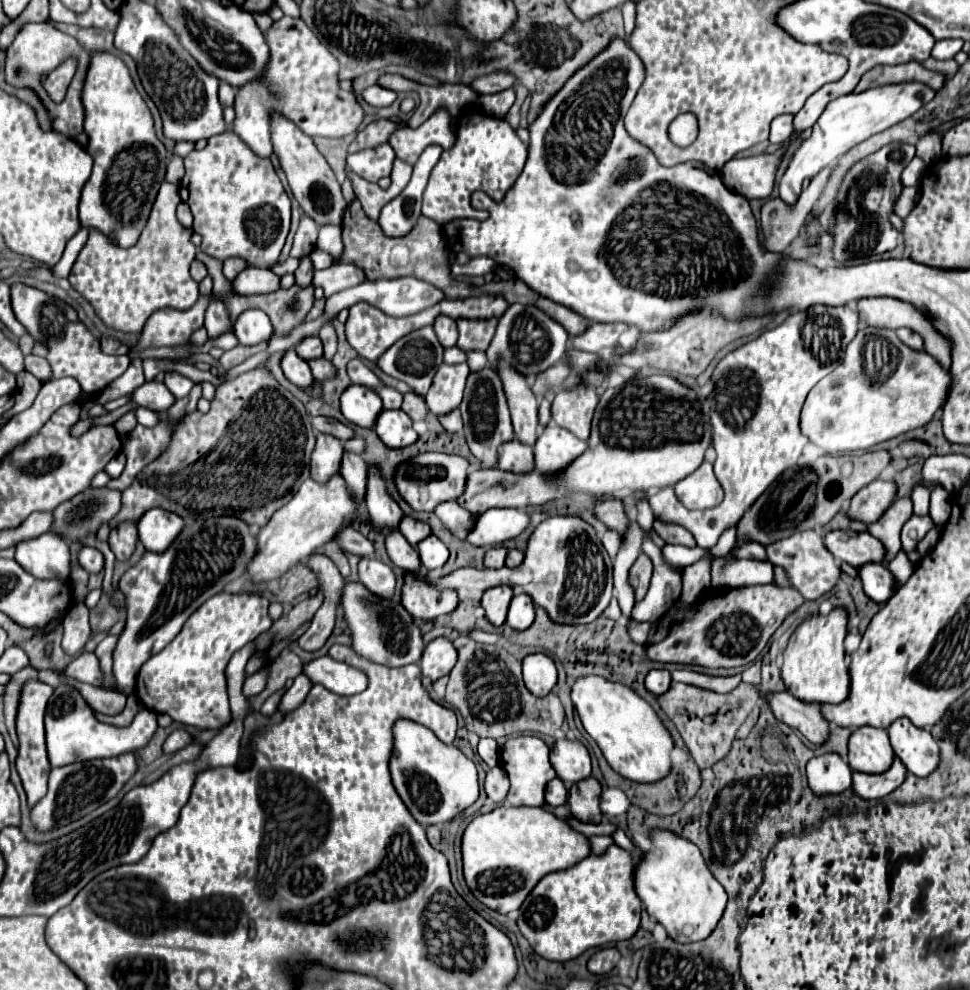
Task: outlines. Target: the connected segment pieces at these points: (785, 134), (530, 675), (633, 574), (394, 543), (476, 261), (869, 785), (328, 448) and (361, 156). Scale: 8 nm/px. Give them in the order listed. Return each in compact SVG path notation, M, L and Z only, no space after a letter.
M778 116L772 120L770 128L770 144L782 144L792 134L792 116Z
M530 654L522 660L522 676L526 688L542 698L556 686L556 666L546 654Z
M640 554L630 570L630 582L636 590L636 602L640 602L640 598L644 598L644 594L648 590L650 576L652 576L652 562L646 554Z
M400 530L386 532L386 552L390 560L402 568L404 572L418 572L420 570L420 558L414 546L408 544L408 540L400 534Z
M488 257L471 258L469 262L464 265L454 263L451 267L451 274L453 276L484 276L497 268L497 264Z
M896 758L890 770L884 774L862 774L862 772L852 772L852 790L854 796L862 800L876 800L888 796L894 788L898 788L906 778L906 768L900 764Z
M316 434L316 446L310 460L310 476L316 482L328 482L330 476L340 472L342 442L330 434Z
M386 142L376 148L348 154L346 162L360 178L364 178L368 182L378 182L380 178L391 175L395 158L396 154L393 148Z

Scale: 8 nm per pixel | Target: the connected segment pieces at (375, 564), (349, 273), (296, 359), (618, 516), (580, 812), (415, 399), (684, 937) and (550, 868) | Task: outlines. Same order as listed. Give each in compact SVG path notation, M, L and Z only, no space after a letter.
M364 558L358 564L358 576L360 582L372 590L372 594L380 598L394 598L396 596L396 574L392 572L390 566L374 560L374 558Z
M352 262L346 264L334 264L332 268L314 271L314 286L322 286L324 288L324 296L330 297L330 294L356 286L360 282L366 280L366 274L362 268L358 268Z
M286 350L286 352L284 352L284 356L282 356L282 360L280 360L280 366L282 366L284 376L286 376L292 384L296 384L298 388L308 390L308 388L312 386L314 378L312 378L312 374L310 374L310 368L308 368L308 364L306 364L294 350Z
M606 498L606 500L596 500L596 504L592 506L592 514L604 522L604 526L608 530L614 530L620 534L620 538L624 538L626 530L628 530L628 514L624 510L624 504L620 498Z
M586 778L582 782L576 782L568 790L568 808L574 818L580 822L594 822L598 824L602 820L600 812L600 782L596 778Z
M414 392L404 394L402 410L404 410L412 420L424 420L426 414L428 414L428 406L426 406L424 398L418 396L418 394L414 394Z
M654 830L652 842L660 848L660 856L644 854L634 872L634 886L646 912L660 922L676 942L700 942L708 938L724 914L728 902L726 890L712 876L700 850L692 842L668 830Z
M502 804L488 814L474 816L474 820L468 824L462 836L462 860L466 884L482 904L500 914L520 910L524 898L534 890L540 878L544 878L550 872L572 868L586 856L590 856L588 838L576 832L566 820L556 818L552 812L544 808L512 808L508 804Z

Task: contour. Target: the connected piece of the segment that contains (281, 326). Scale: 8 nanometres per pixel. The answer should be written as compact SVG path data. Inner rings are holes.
M198 250L196 254L196 260L204 262L204 266L208 268L208 274L214 278L214 292L220 294L226 302L226 308L230 310L230 318L236 320L240 310L248 310L248 308L272 308L272 326L274 326L274 334L276 336L284 336L288 334L294 326L302 324L306 320L306 314L310 312L312 308L312 302L314 302L314 296L312 296L312 286L308 288L298 288L298 286L292 286L288 290L274 290L272 294L254 294L254 296L238 296L238 294L232 294L232 284L224 278L222 274L222 268L220 268L220 260L212 258L212 256L206 256L202 250Z

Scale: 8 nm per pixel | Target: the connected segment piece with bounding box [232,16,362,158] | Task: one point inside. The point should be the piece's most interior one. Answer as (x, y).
(301, 82)

